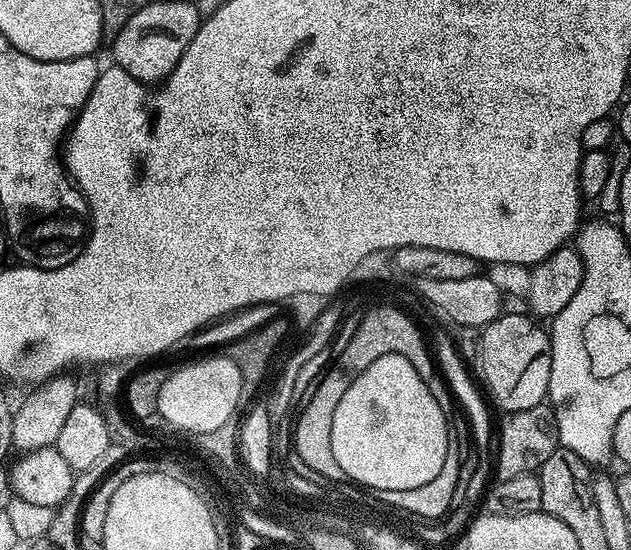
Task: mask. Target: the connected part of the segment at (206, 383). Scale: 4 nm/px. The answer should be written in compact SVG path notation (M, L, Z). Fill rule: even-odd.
M219 354L209 360L196 360L177 372L169 371L162 394L158 394L158 416L184 432L216 434L228 418L237 415L240 394L242 374L228 357Z

